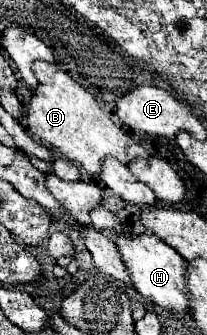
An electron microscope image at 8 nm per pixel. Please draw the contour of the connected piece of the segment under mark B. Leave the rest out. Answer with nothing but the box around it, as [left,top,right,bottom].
[27,62,149,176]

